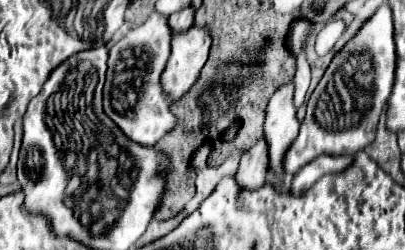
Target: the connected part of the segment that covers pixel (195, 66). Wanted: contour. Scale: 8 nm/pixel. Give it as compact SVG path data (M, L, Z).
M191 27L185 33L173 37L171 57L161 75L163 95L171 101L179 101L199 79L203 65L207 63L211 37L207 29Z

